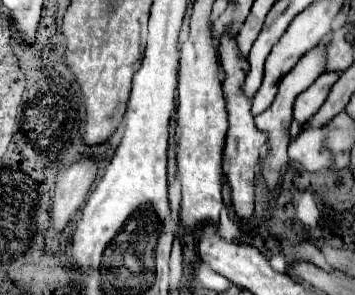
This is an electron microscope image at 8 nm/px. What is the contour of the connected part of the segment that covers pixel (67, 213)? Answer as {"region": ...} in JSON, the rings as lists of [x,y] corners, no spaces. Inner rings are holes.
{"region":[[[79,161],[71,165],[57,181],[53,207],[51,207],[51,227],[61,233],[71,221],[75,211],[83,205],[97,175],[97,165],[93,161]]]}

